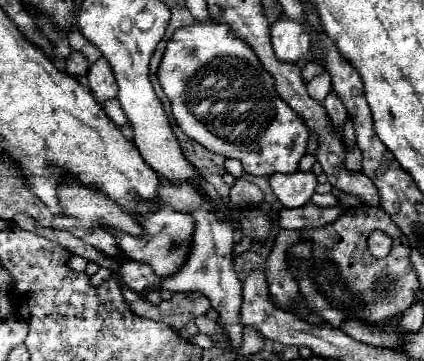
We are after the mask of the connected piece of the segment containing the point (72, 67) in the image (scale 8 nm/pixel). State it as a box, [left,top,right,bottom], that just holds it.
[66,52,88,76]

